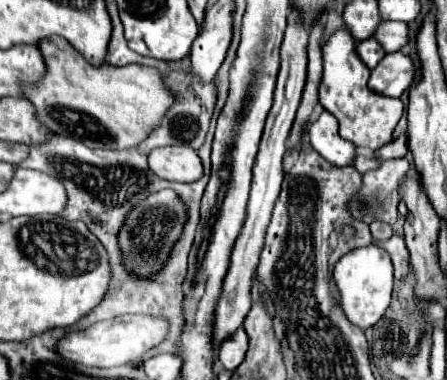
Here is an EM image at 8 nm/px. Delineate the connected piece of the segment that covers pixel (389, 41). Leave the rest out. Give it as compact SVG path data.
M381 22L373 34L385 52L399 52L407 44L405 22Z

